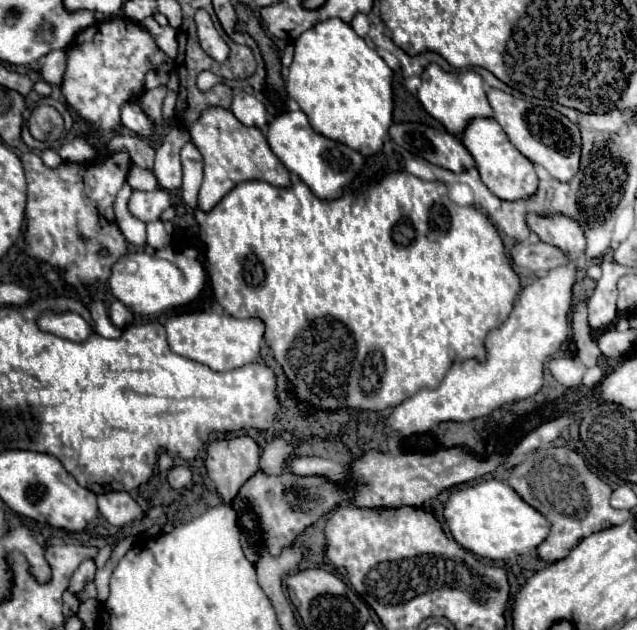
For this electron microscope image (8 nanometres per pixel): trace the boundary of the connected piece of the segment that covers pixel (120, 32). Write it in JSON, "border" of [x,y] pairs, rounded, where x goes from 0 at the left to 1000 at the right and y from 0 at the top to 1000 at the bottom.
{"border":[[[187,27],[181,33],[159,33],[127,49],[111,75],[105,75],[108,100],[96,132],[96,148],[105,163],[140,195],[152,202],[152,211],[140,214],[146,233],[159,233],[171,217],[187,211],[187,173],[193,160],[209,160],[221,151],[224,122],[231,113],[256,110],[268,113],[272,97],[243,71],[240,59],[218,43],[218,37]]]}

